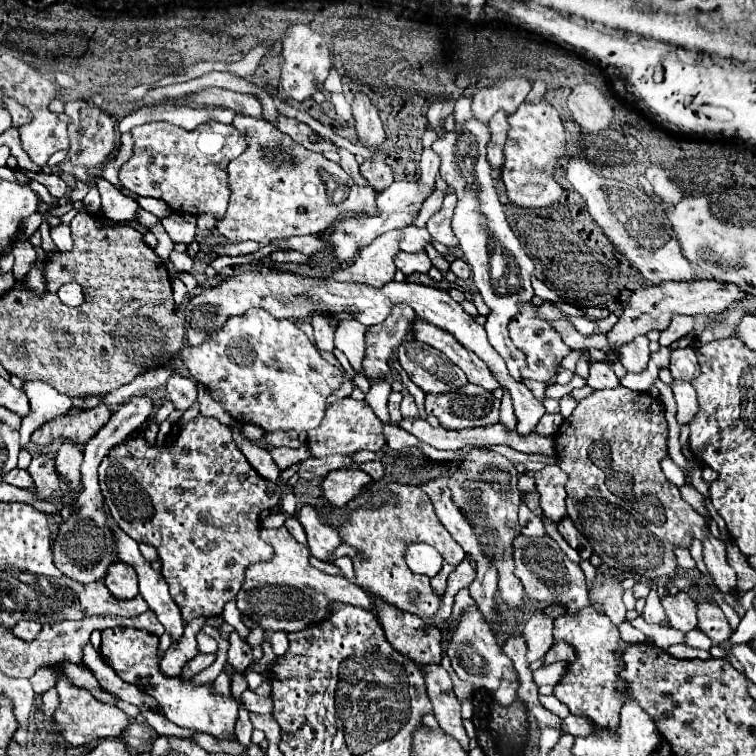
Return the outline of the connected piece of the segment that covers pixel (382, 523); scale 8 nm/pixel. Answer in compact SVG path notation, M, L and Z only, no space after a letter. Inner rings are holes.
M390 485L388 501L378 509L358 509L352 513L346 525L340 529L340 537L344 543L354 545L358 551L366 555L366 559L354 559L356 585L370 591L372 595L382 597L386 603L418 615L426 623L432 621L434 613L440 607L440 597L430 589L430 579L422 575L410 573L406 561L402 561L402 549L410 543L428 543L432 545L446 563L458 565L464 559L464 549L450 537L450 533L438 521L430 497L422 493L420 487L414 485Z

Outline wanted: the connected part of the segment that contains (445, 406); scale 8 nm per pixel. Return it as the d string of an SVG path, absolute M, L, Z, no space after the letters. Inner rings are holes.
M464 385L464 389L444 393L444 395L426 395L426 413L434 415L444 429L468 429L468 427L488 427L498 423L500 417L500 399L490 391L478 385Z

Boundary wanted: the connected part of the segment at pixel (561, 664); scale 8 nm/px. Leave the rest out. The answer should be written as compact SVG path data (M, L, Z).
M556 661L552 665L544 665L538 671L534 671L536 685L544 685L544 681L560 681L560 677L566 671L566 661Z

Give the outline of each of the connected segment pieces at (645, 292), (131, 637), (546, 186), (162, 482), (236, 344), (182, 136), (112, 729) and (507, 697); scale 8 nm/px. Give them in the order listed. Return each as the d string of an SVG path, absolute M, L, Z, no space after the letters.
M706 279L706 281L688 281L686 285L676 283L676 281L666 281L666 285L650 285L650 287L642 287L638 291L632 293L632 297L626 301L624 305L624 313L620 317L620 321L612 327L612 331L608 333L608 339L612 345L622 347L624 343L632 341L636 335L648 335L650 331L664 331L670 325L670 319L680 313L680 315L712 315L712 313L724 313L734 301L742 301L746 297L746 293L732 283L722 283L716 279Z
M114 627L102 631L102 661L114 669L114 673L132 685L144 687L148 695L152 695L164 709L164 715L176 723L178 727L190 727L220 739L234 739L234 723L238 719L238 701L230 695L216 695L212 691L212 683L192 685L190 679L168 677L160 671L160 639L146 629L130 629L130 627Z
M540 99L536 103L524 101L516 109L516 113L508 115L508 123L510 131L504 147L506 161L502 165L502 179L508 189L508 199L518 207L528 209L554 205L562 195L562 187L554 181L552 173L556 163L560 163L566 155L564 127L558 111L546 99Z
M198 415L182 425L172 445L150 445L144 439L144 433L138 433L134 439L126 439L110 449L102 459L98 467L98 483L108 511L122 531L136 543L156 547L162 561L160 573L164 575L184 621L192 621L200 615L220 615L224 605L236 599L246 569L274 557L274 549L260 537L260 513L278 505L282 489L280 485L262 479L252 469L244 453L234 443L232 431L214 417Z
M250 309L240 317L230 317L224 327L208 335L202 345L184 345L180 351L180 359L190 375L198 383L206 385L212 399L222 403L222 407L234 419L244 417L244 423L254 423L264 431L310 431L318 427L326 411L326 397L342 383L342 371L320 357L320 353L302 329L298 329L288 319L272 317L264 309Z
M152 121L132 131L134 153L120 169L122 187L140 197L154 197L168 203L174 213L212 213L216 219L226 215L230 187L226 167L248 149L246 137L234 127L206 121L194 131L186 131L166 121Z
M60 675L58 693L60 693L60 707L54 715L54 721L56 721L56 727L58 727L60 735L70 745L88 745L96 739L116 739L116 737L120 737L120 733L130 723L126 713L122 713L118 707L100 703L86 689L74 689L74 685L70 685L64 675Z
M502 679L500 687L496 689L496 699L500 705L510 705L516 699L516 691L518 691L518 683L510 681L510 679Z

